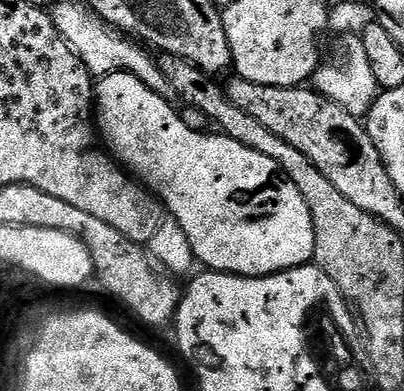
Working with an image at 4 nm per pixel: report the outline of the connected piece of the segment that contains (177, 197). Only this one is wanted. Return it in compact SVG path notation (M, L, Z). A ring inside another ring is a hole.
M110 72L94 85L94 90L93 120L106 151L158 197L181 230L185 230L196 261L203 263L204 269L234 276L272 276L274 272L314 261L311 211L301 190L287 179L277 162L228 136L210 136L207 130L189 127L186 119L171 109L168 97L149 90L141 78L128 72Z

